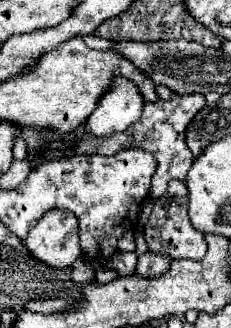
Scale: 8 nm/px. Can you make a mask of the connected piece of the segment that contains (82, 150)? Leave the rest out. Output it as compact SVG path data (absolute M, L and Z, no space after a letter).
M172 94L170 100L156 100L156 104L144 104L144 112L140 116L140 120L136 124L132 124L128 130L112 134L108 138L96 138L86 134L84 130L76 130L74 138L76 142L70 144L68 140L60 138L60 136L46 136L48 144L44 144L46 154L44 158L32 158L30 162L42 162L42 160L56 160L62 156L76 156L76 154L104 154L104 156L112 156L116 154L120 148L130 148L130 146L138 146L142 150L148 150L156 162L158 162L158 170L152 178L152 198L160 198L166 192L166 186L170 180L186 180L186 174L194 162L192 152L186 146L184 140L184 132L186 132L186 124L196 116L198 110L204 108L204 96L196 96L196 94Z

